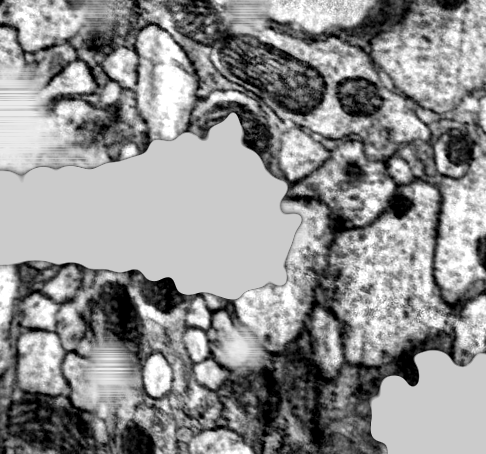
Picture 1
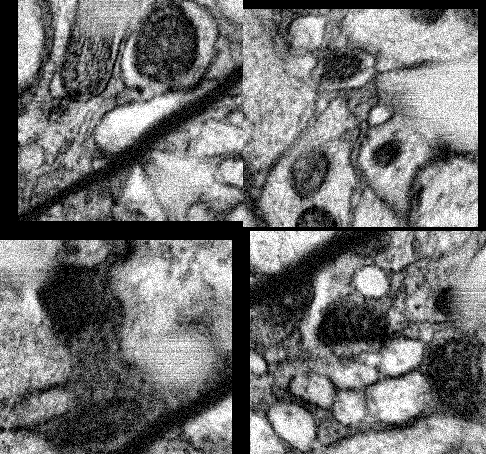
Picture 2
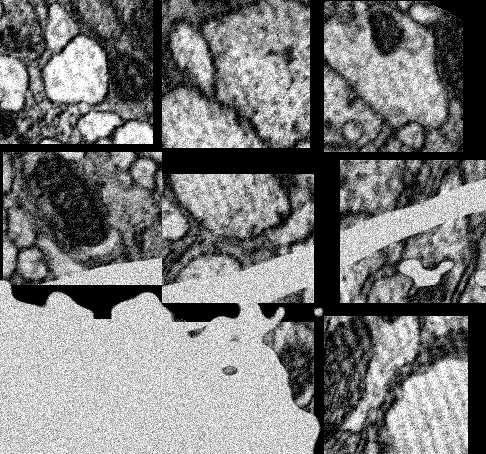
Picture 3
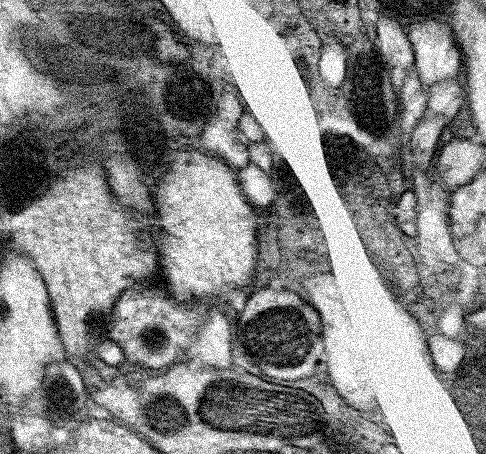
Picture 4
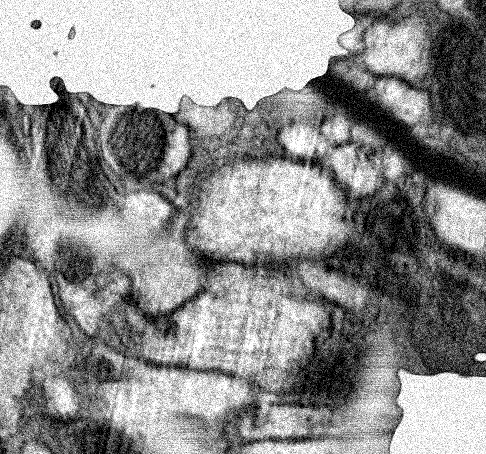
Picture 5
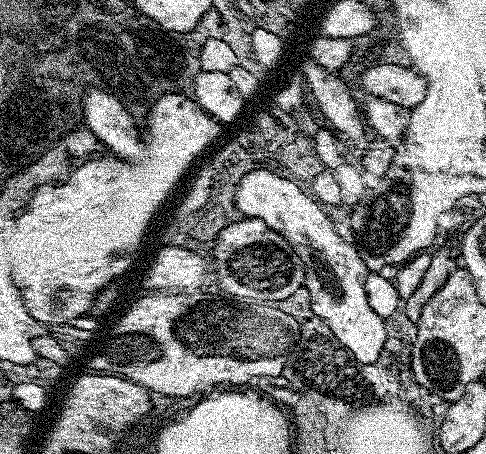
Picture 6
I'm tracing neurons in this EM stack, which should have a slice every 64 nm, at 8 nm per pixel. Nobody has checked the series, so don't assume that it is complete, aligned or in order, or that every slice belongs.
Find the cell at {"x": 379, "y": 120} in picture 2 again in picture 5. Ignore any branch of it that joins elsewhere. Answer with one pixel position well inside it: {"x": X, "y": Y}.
{"x": 133, "y": 317}

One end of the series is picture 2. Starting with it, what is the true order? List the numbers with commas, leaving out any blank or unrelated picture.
2, 4, 1, 5, 6, 3

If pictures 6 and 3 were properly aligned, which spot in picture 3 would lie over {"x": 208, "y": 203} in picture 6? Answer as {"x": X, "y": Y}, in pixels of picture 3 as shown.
{"x": 245, "y": 249}

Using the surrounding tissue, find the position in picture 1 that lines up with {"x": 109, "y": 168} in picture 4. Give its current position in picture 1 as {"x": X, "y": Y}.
{"x": 339, "y": 345}

